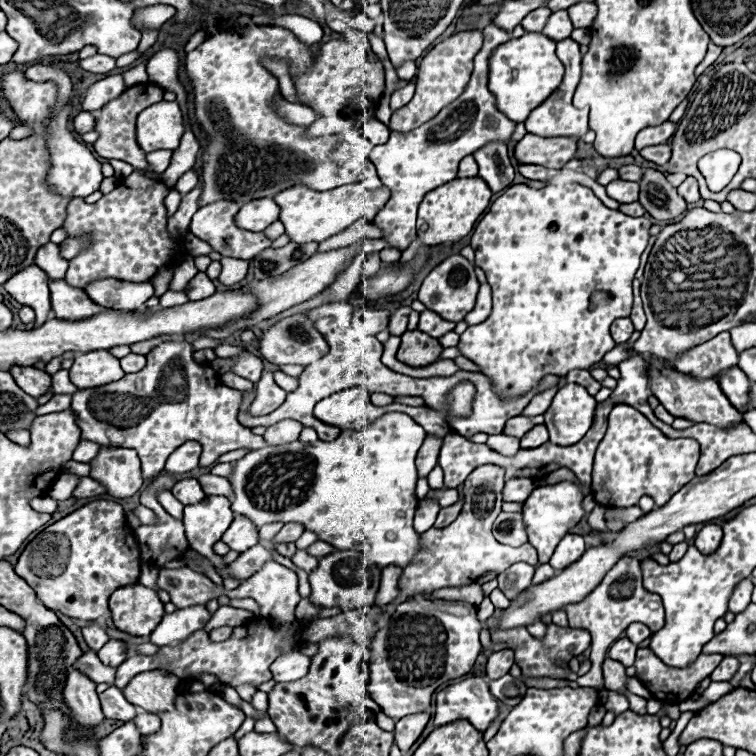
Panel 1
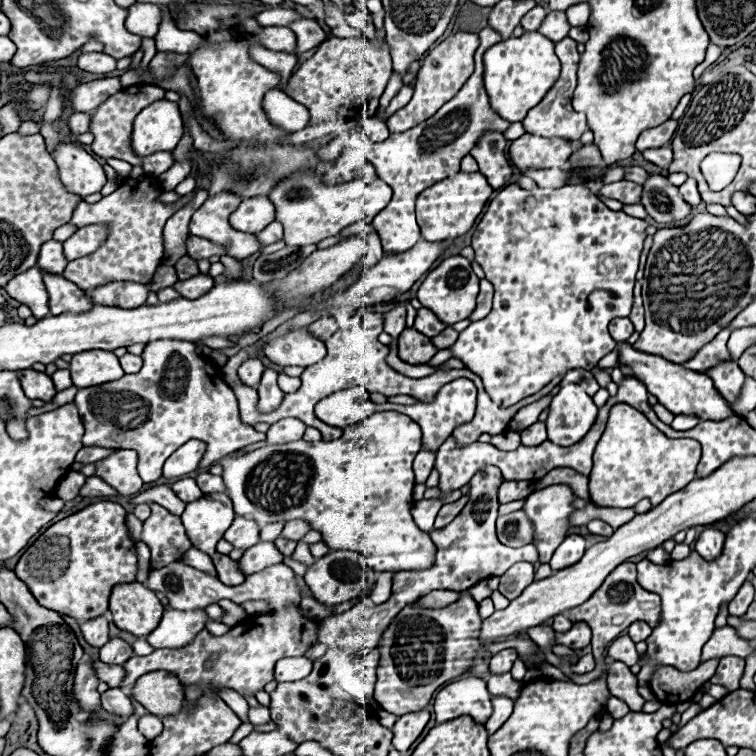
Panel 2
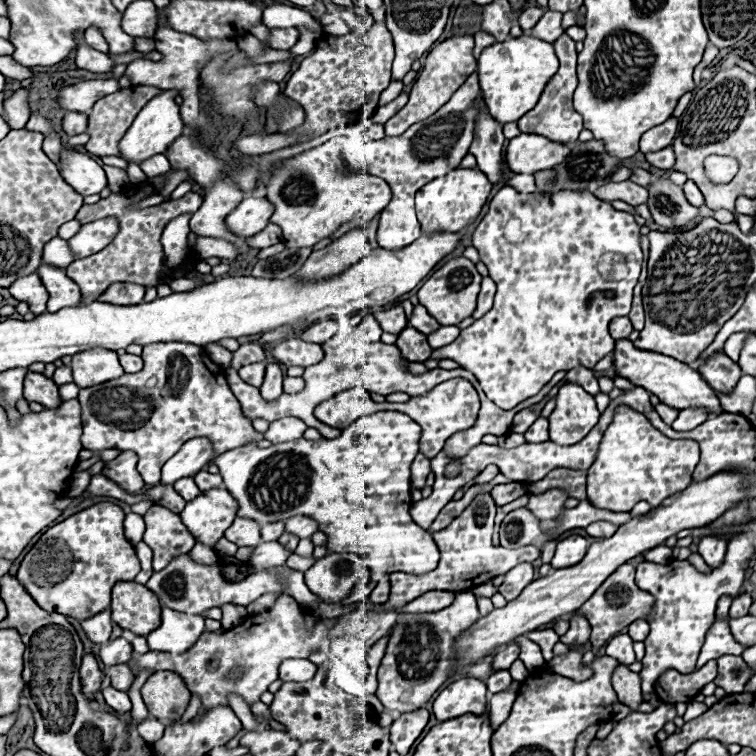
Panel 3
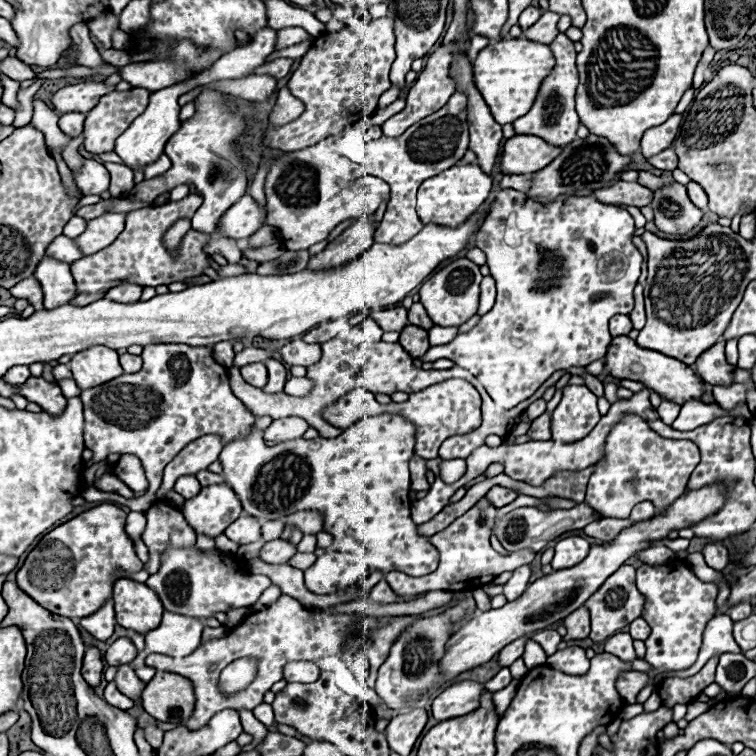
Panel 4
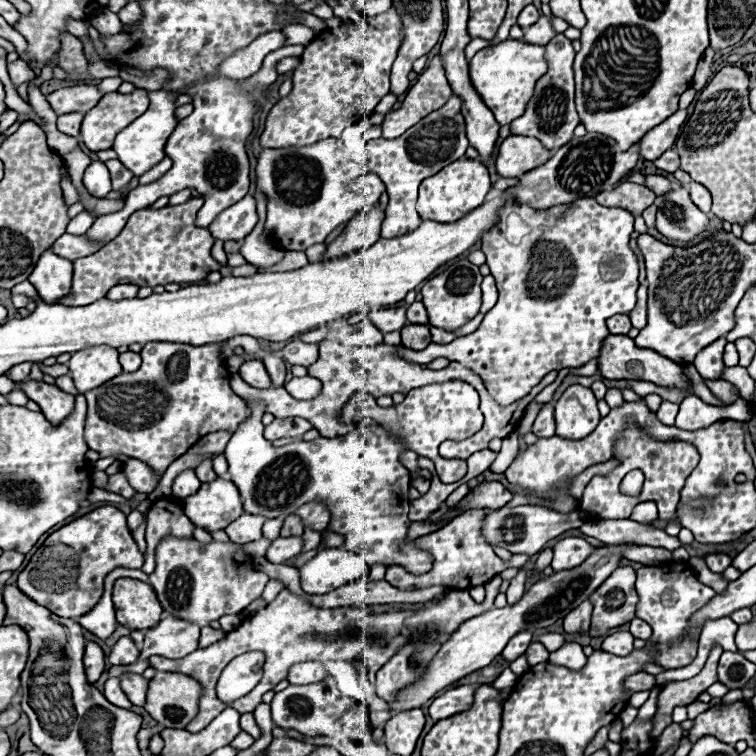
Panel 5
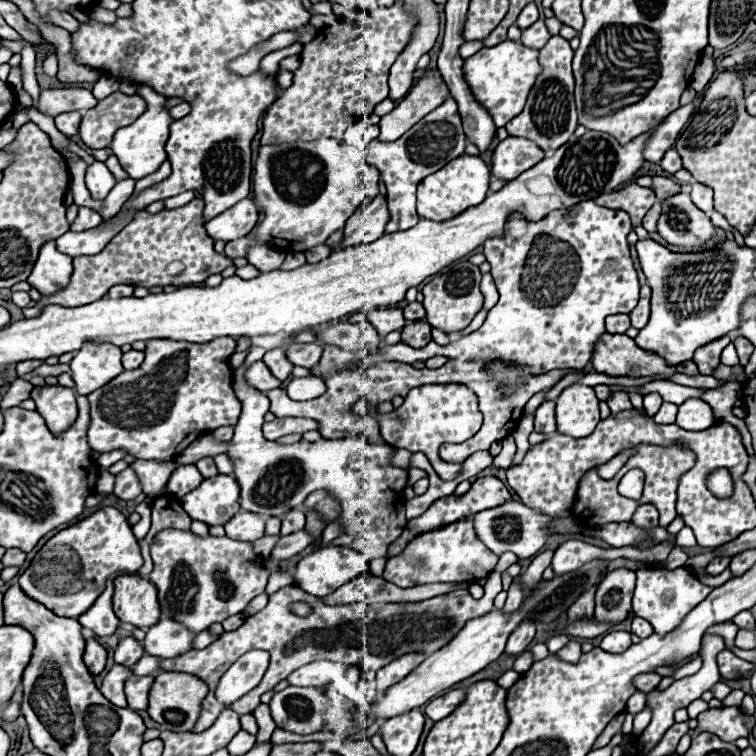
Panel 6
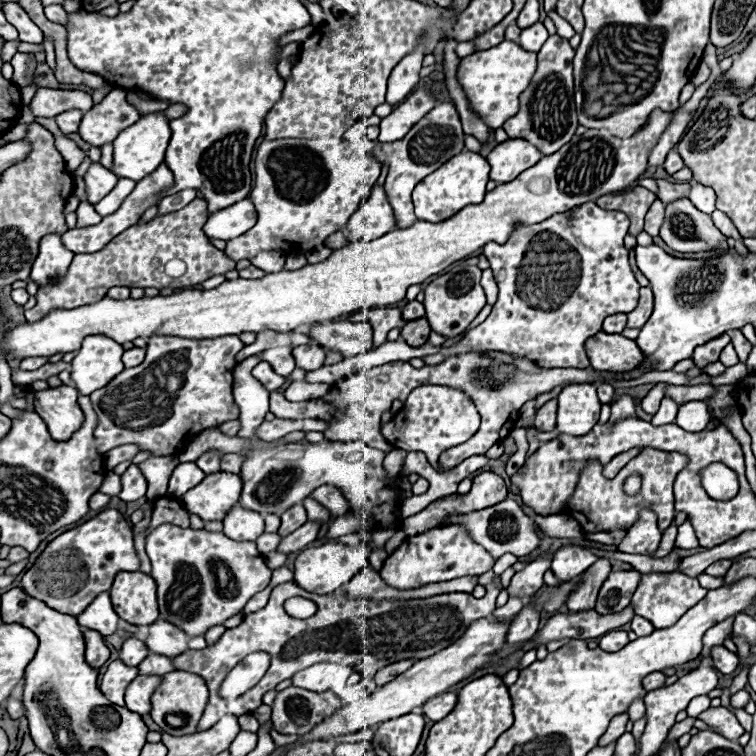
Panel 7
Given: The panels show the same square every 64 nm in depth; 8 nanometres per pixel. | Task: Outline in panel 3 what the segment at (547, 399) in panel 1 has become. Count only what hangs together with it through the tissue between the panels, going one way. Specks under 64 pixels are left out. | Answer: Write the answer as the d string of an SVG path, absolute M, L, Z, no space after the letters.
M530 406L530 408L526 408L526 410L522 410L522 412L518 412L516 416L514 416L514 424L512 424L512 432L518 432L518 434L524 434L534 422L536 422L536 418L538 418L538 414L534 412L534 406Z

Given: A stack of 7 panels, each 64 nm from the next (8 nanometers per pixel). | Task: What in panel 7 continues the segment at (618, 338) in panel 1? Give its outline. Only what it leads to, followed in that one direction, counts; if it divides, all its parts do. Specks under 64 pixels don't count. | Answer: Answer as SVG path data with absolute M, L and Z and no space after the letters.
M612 314L604 320L604 332L612 332L612 334L620 334L626 328L626 314Z

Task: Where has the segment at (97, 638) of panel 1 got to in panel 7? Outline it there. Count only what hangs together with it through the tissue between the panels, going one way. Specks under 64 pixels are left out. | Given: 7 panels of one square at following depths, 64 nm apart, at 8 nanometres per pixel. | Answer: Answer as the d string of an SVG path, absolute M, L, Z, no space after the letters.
M102 592L100 596L96 596L96 600L92 600L92 604L76 618L80 626L92 628L102 636L110 636L120 620L110 606L110 592Z

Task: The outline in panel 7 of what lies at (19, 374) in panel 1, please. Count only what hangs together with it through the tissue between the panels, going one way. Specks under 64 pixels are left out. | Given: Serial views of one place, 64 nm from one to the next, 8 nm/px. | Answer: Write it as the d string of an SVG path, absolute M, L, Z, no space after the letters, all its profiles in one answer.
M72 386L34 392L34 410L42 416L54 440L68 440L84 420L78 406L78 390Z

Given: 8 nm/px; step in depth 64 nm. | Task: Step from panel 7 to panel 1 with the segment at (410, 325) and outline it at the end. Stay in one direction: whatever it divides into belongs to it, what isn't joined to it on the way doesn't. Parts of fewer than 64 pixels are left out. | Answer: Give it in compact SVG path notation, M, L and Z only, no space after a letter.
M406 330L402 334L402 344L398 348L396 358L408 366L422 368L422 366L428 366L428 364L434 364L436 360L440 360L442 350L444 348L438 344L436 338L426 336L420 330L412 330L412 332Z

